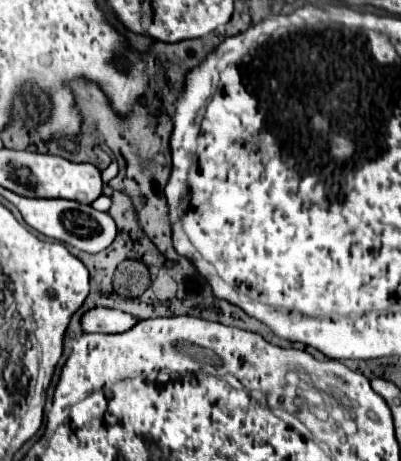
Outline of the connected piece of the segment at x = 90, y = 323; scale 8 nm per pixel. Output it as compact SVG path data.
M103 307L89 309L81 317L81 327L85 333L119 333L131 329L135 323L137 319L133 315L117 309L103 309Z

